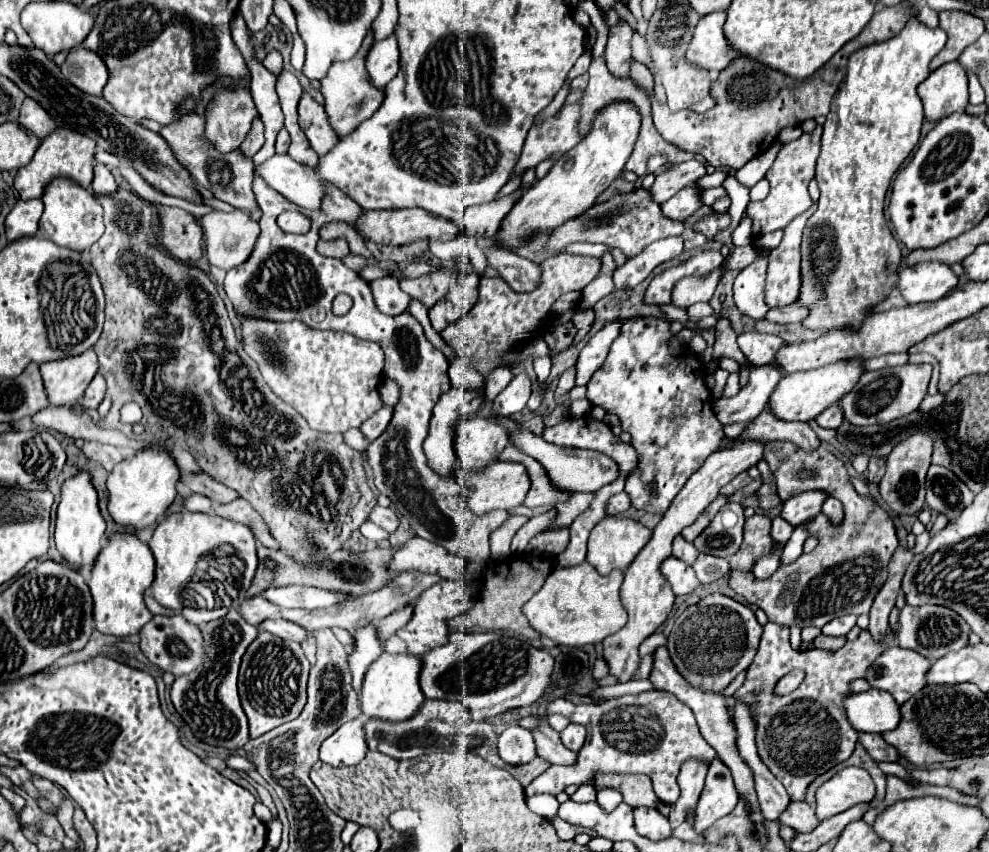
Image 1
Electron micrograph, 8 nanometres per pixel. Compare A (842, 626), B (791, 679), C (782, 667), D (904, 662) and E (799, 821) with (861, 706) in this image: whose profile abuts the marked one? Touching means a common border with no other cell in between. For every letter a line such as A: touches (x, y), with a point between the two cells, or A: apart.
A: apart
B: apart
C: touches (846, 714)
D: touches (888, 693)
E: apart

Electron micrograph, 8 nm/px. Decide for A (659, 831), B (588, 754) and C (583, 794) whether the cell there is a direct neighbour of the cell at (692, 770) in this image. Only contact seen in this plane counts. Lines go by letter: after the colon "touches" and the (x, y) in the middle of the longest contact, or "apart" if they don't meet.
A: touches (669, 823)
B: touches (678, 774)
C: apart

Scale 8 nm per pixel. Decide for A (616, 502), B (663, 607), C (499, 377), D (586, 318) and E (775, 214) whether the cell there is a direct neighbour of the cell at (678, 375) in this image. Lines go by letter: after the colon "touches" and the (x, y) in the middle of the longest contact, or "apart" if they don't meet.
A: touches (628, 498)
B: touches (688, 479)
C: apart
D: apart
E: apart

